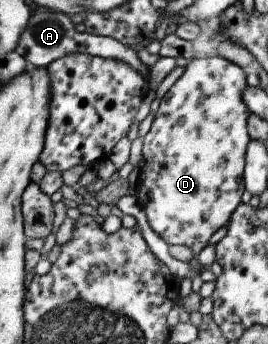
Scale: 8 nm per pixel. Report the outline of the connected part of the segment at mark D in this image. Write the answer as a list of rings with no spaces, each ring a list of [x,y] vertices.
[[[214,56],[188,61],[184,72],[160,98],[149,131],[143,136],[138,166],[138,195],[144,191],[142,207],[152,231],[166,246],[184,246],[196,255],[208,245],[216,229],[231,218],[245,190],[243,165],[245,147],[250,141],[247,134],[249,111],[242,101],[241,91],[246,85],[243,71],[232,62]]]

